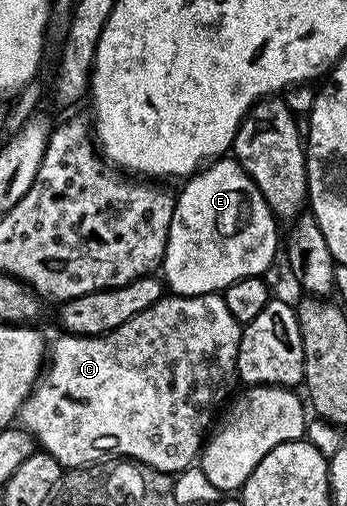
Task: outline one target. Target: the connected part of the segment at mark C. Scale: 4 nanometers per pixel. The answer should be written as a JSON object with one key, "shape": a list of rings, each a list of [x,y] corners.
{"shape":[[[220,293],[196,294],[185,296],[184,294],[173,294],[159,299],[147,312],[139,312],[139,316],[131,316],[127,324],[119,324],[106,334],[66,334],[62,333],[61,338],[52,339],[51,349],[47,354],[47,365],[37,380],[36,386],[31,393],[25,397],[19,413],[20,425],[33,437],[34,443],[44,453],[49,454],[59,463],[62,468],[74,466],[91,466],[94,462],[104,462],[110,456],[132,458],[135,462],[142,462],[151,468],[163,471],[164,474],[176,475],[178,472],[187,469],[198,461],[203,447],[210,433],[209,425],[217,414],[217,409],[226,405],[229,393],[233,390],[233,382],[238,381],[237,377],[237,353],[239,352],[239,340],[241,339],[242,323],[231,316],[227,309],[224,297]]]}

